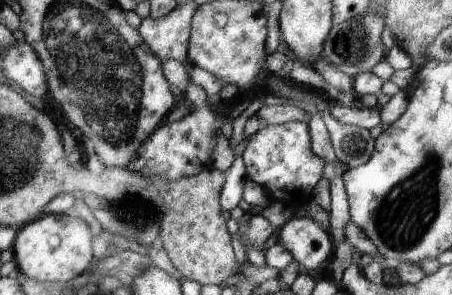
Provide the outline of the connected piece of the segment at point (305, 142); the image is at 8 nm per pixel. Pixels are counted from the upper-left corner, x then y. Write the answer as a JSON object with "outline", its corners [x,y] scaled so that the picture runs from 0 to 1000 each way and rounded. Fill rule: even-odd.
{"outline":[[[679,414],[586,424],[546,468],[551,481],[535,515],[544,597],[582,634],[595,685],[626,685],[655,715],[684,688],[692,641],[719,597],[723,549],[695,512]]]}

